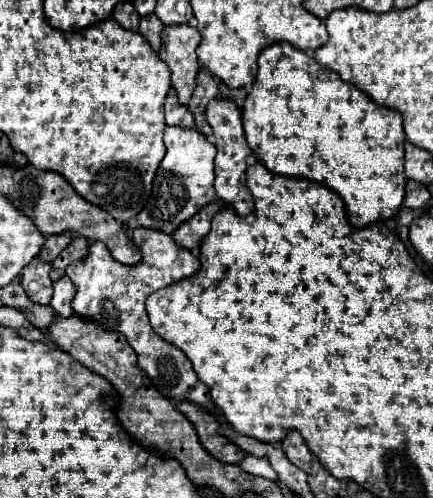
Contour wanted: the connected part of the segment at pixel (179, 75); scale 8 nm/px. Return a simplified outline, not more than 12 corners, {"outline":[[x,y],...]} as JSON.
{"outline":[[191,24],[165,26],[161,54],[179,102],[195,90],[201,34]]}

